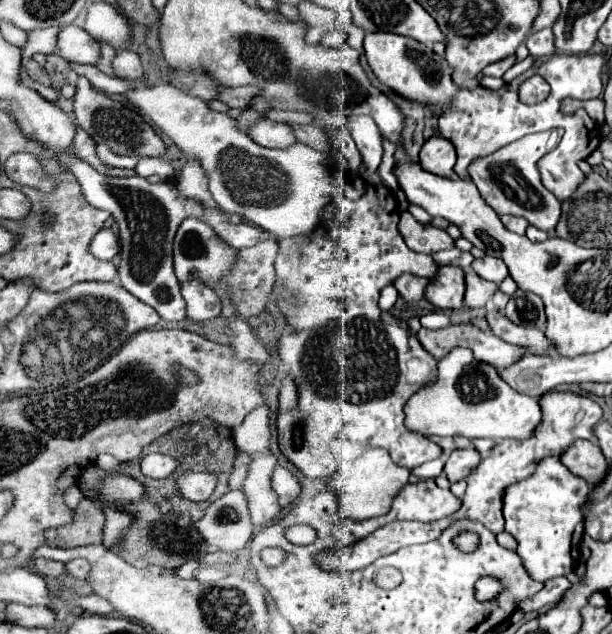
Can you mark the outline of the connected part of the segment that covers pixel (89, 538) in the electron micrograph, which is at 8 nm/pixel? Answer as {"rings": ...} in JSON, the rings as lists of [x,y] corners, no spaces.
{"rings":[[[82,500],[80,506],[74,510],[76,518],[72,524],[62,526],[58,530],[48,530],[46,544],[56,548],[76,548],[76,546],[88,546],[88,544],[102,544],[104,536],[104,512],[92,502]]]}

